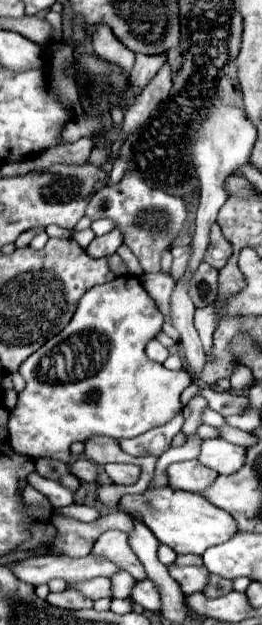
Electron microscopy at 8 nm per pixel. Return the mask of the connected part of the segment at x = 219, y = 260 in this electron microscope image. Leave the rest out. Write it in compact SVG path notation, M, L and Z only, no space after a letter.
M214 223L214 225L212 225L212 231L210 231L210 247L208 247L208 251L206 251L204 261L206 261L208 265L216 267L216 269L222 269L222 267L228 263L230 255L232 255L232 247L230 247L230 243L224 239L220 227Z

